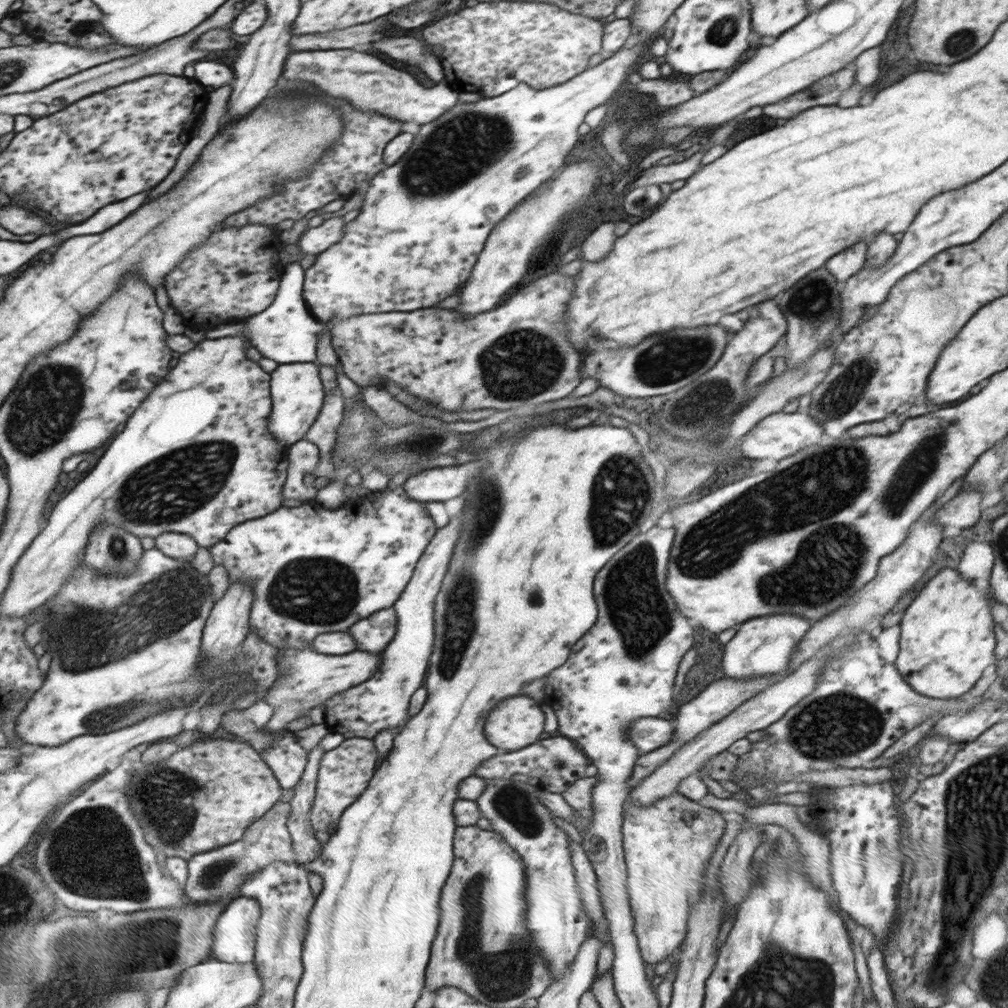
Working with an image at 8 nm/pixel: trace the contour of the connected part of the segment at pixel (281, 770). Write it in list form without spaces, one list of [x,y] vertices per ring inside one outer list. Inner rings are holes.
[[[289,732],[287,734],[275,733],[273,746],[266,747],[262,752],[265,763],[273,770],[279,785],[287,791],[297,785],[305,771],[309,752],[297,741],[297,738]]]

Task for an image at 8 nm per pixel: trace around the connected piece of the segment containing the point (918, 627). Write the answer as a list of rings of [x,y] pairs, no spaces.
[[[946,568],[946,570],[942,570],[942,572],[938,572],[938,574],[936,574],[932,579],[930,579],[930,581],[928,581],[928,583],[920,591],[918,596],[916,596],[916,600],[914,600],[914,602],[912,602],[912,600],[910,600],[910,606],[905,606],[905,608],[908,608],[908,610],[906,610],[906,612],[904,612],[904,615],[902,616],[902,620],[899,623],[899,627],[901,628],[901,635],[899,638],[899,653],[898,653],[898,656],[897,656],[897,659],[896,659],[896,662],[894,665],[899,670],[901,677],[908,684],[910,684],[910,686],[916,692],[918,692],[918,694],[922,694],[923,696],[926,696],[926,697],[930,696],[930,698],[935,698],[935,699],[951,699],[951,698],[958,698],[958,696],[962,696],[962,694],[966,694],[966,692],[968,692],[968,690],[972,690],[972,688],[974,688],[974,684],[976,684],[976,682],[978,682],[978,678],[980,678],[980,676],[982,676],[982,672],[984,672],[984,670],[986,670],[986,668],[988,668],[988,666],[990,666],[990,664],[992,664],[992,660],[994,660],[994,656],[992,656],[992,654],[994,654],[994,646],[996,646],[996,639],[997,639],[997,638],[994,638],[994,630],[997,630],[997,626],[999,626],[999,625],[997,624],[996,628],[994,628],[995,624],[994,624],[994,620],[992,619],[992,615],[991,615],[991,611],[992,611],[991,603],[992,602],[990,600],[990,595],[984,593],[983,590],[980,590],[977,586],[975,586],[975,584],[973,584],[973,582],[971,582],[971,580],[966,580],[965,578],[962,578],[961,574],[956,569]]]

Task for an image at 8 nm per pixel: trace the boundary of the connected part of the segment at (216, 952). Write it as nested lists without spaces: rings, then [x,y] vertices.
[[[245,895],[236,896],[218,917],[213,931],[213,945],[207,956],[216,956],[222,962],[252,962],[255,960],[255,944],[257,942],[257,925],[261,918],[261,906],[257,899]]]

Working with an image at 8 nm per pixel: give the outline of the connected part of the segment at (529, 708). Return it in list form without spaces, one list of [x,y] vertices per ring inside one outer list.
[[[526,696],[498,704],[486,720],[486,738],[502,751],[516,751],[540,740],[544,734],[544,712]]]

